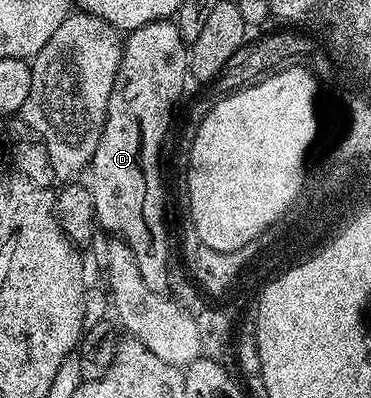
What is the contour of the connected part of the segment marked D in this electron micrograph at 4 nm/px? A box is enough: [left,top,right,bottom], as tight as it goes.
[90,19,190,292]

